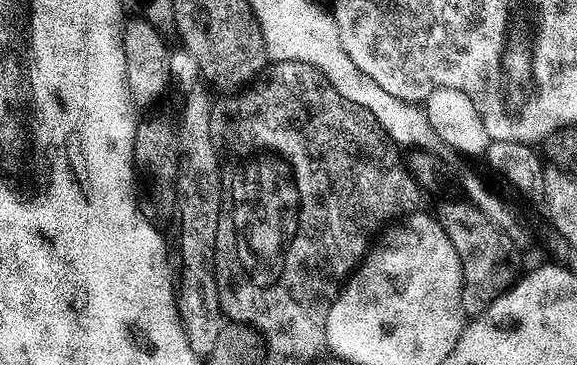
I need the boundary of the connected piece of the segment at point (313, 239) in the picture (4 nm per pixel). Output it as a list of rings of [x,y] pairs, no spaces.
[[[277,60],[268,63],[250,84],[224,95],[222,99],[223,101],[220,104],[218,101],[217,104],[217,147],[223,177],[223,210],[217,226],[215,277],[219,305],[228,321],[233,320],[231,322],[239,326],[251,326],[254,316],[263,316],[265,308],[271,312],[273,302],[277,302],[277,298],[281,296],[289,298],[289,292],[297,296],[311,296],[317,292],[321,294],[331,292],[333,288],[342,288],[347,277],[359,267],[360,260],[367,255],[380,230],[386,229],[400,218],[412,216],[424,207],[425,192],[412,175],[408,161],[402,156],[404,153],[400,145],[388,138],[381,122],[377,122],[377,118],[373,118],[373,114],[369,114],[365,106],[357,106],[357,102],[341,98],[341,94],[333,90],[333,82],[329,82],[329,78],[321,74],[321,70],[305,62]]]

